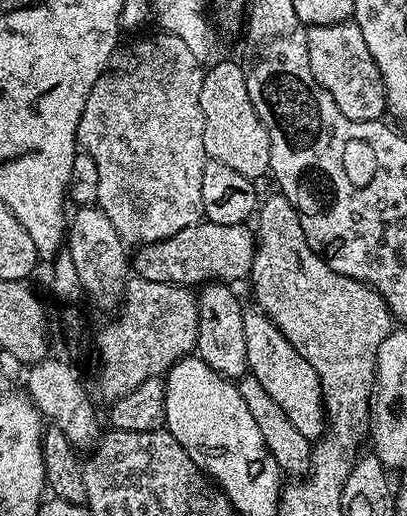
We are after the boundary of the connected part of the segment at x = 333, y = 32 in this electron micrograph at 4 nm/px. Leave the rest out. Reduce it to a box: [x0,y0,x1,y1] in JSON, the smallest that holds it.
[308,19,388,122]

